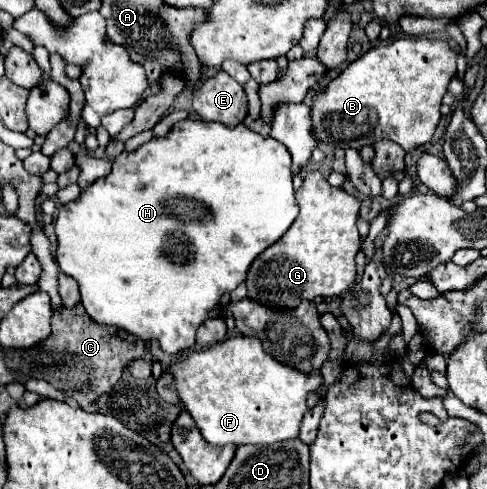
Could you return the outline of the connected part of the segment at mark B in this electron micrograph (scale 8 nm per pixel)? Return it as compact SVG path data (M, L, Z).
M400 38L392 44L380 44L372 50L368 50L366 54L362 54L358 60L354 60L340 76L336 76L324 90L316 90L312 94L312 134L318 142L326 142L332 144L334 148L354 148L354 150L362 150L364 146L370 146L382 138L388 138L396 144L400 144L406 152L412 150L416 144L428 144L430 138L434 136L434 130L438 126L440 120L440 104L442 104L442 96L448 90L448 82L450 78L456 74L456 52L448 46L448 42L444 40L428 40L428 38L418 38L418 40L410 40L410 38Z

